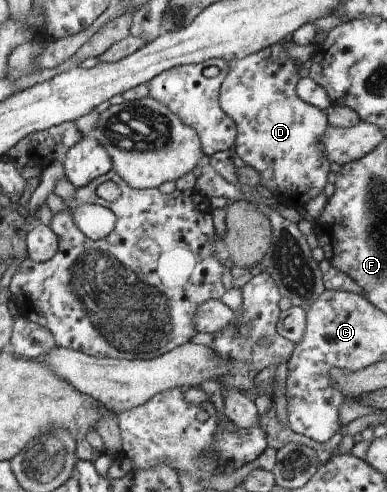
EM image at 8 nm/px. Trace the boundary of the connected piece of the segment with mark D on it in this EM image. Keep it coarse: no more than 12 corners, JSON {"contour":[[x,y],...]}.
{"contour":[[293,37],[231,60],[220,102],[275,195],[307,202],[330,162],[298,94]]}

